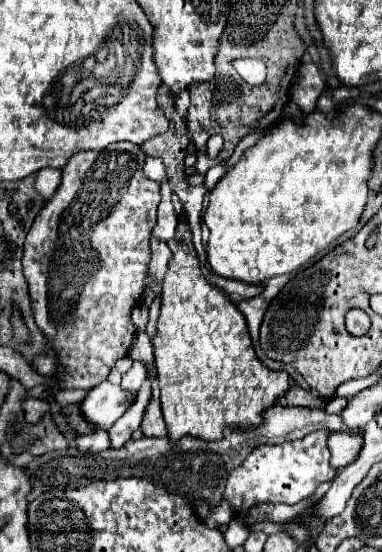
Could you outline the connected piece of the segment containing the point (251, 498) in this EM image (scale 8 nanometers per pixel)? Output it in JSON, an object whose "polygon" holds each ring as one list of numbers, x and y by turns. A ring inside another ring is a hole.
{"polygon":[[317,430,301,440,283,442,277,446,257,446,247,456,247,460,229,474,223,498,229,500,235,512,243,512,263,502,297,504,313,496,321,482,333,480,337,476,337,472,329,466,331,454,327,448,327,434,329,430]]}

